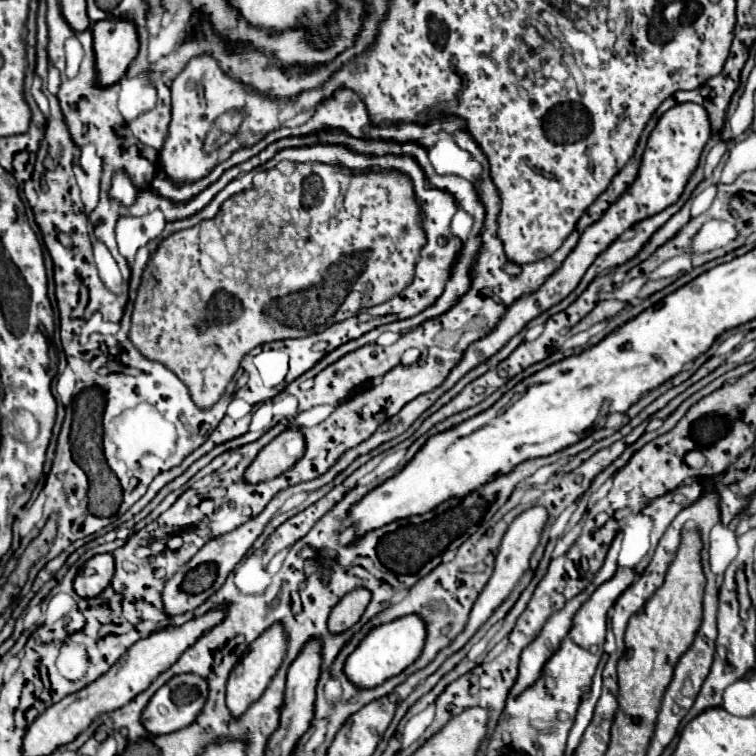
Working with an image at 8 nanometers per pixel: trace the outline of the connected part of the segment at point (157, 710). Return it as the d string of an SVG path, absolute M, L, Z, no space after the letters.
M179 674L173 676L169 682L165 682L149 700L147 708L143 710L143 726L147 728L147 732L151 734L169 734L175 730L181 730L189 724L193 724L197 720L197 716L201 714L205 700L209 696L209 686L207 680L197 676L197 674Z

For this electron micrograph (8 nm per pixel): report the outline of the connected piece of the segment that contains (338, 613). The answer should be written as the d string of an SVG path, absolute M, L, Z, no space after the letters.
M355 588L349 594L345 594L337 602L337 606L331 610L329 630L341 632L341 630L351 628L361 618L361 614L365 612L369 600L371 600L371 592L367 588Z

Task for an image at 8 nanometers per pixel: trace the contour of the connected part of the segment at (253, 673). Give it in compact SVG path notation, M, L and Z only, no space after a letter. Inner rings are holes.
M275 622L273 626L269 626L257 640L249 644L249 650L231 670L227 680L227 708L233 712L233 716L241 716L265 692L265 686L279 670L285 652L287 652L287 632L281 622Z

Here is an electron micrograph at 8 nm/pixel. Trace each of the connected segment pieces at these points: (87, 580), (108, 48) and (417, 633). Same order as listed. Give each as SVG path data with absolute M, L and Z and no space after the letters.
M97 554L83 564L75 578L75 592L83 598L99 596L115 574L115 562L111 554Z
M125 16L107 18L95 24L93 36L99 82L103 86L111 86L117 80L121 80L121 76L125 76L131 60L137 56L137 28Z
M407 614L393 622L387 622L387 624L381 624L377 628L369 630L369 634L359 642L359 646L345 660L343 672L349 678L349 682L361 690L369 690L369 688L375 688L375 686L383 684L385 680L397 676L399 672L403 672L423 652L425 636L427 636L425 626L427 624L419 614Z

